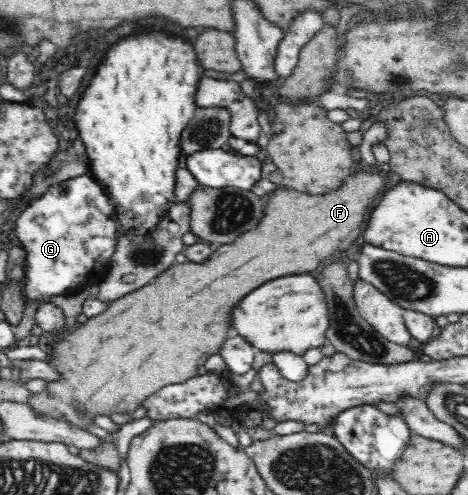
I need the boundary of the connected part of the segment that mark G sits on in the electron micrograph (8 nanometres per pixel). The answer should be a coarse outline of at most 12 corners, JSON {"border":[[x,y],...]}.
{"border":[[92,174],[16,220],[32,300],[94,286],[116,207]]}

